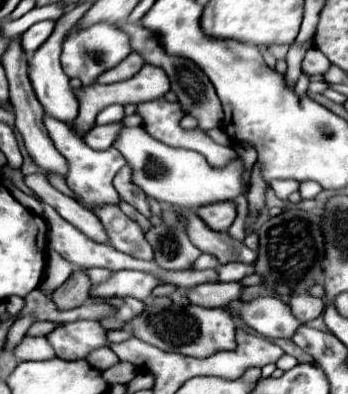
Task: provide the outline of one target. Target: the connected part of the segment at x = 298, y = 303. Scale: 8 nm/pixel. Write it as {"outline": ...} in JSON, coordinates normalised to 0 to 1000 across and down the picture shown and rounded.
{"outline":[[[874,744],[874,749],[845,749],[845,754],[839,754],[833,784],[845,789],[845,805],[851,805],[862,820],[885,820],[885,815],[908,810],[914,799],[925,799],[931,769],[925,769],[925,759]]]}

